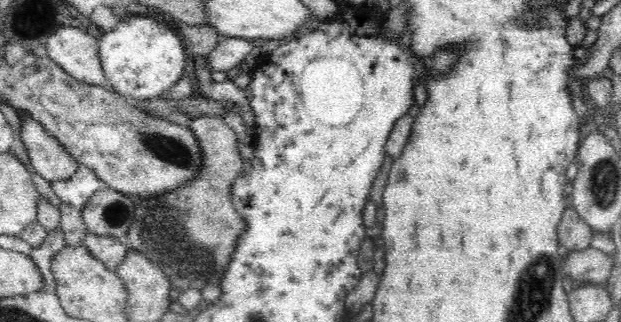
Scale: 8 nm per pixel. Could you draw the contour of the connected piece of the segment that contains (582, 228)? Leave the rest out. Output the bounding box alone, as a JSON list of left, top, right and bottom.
[558,207,591,250]

